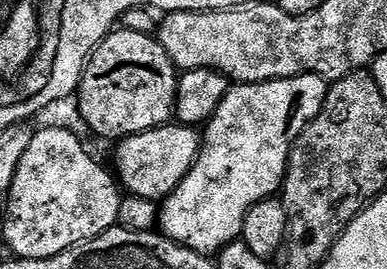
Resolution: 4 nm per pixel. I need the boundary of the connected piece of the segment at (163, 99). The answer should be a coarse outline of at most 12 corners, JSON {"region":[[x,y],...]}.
{"region":[[120,27],[79,79],[112,142],[164,127],[179,78],[154,35]]}

